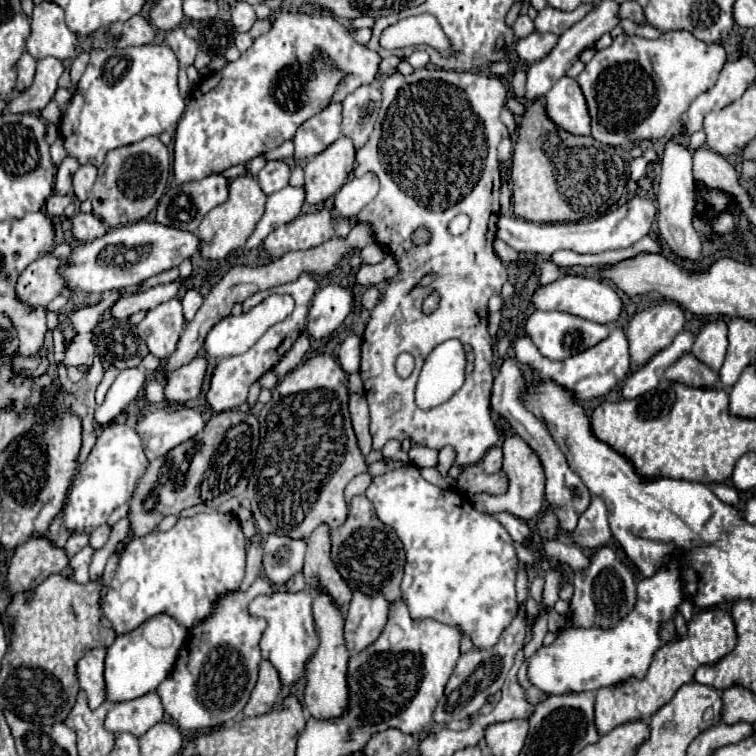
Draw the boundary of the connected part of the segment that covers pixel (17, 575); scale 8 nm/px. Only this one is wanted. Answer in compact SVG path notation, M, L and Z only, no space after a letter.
M33 536L33 540L27 540L15 550L5 582L13 594L33 590L49 574L63 572L67 566L69 556L65 548L57 548L47 536L41 536L41 540Z

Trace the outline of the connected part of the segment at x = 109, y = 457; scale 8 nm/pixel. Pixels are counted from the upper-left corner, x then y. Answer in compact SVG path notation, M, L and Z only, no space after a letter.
M111 422L97 438L97 444L93 446L89 458L85 464L81 464L79 474L75 478L75 484L69 494L69 502L63 514L65 526L71 532L89 532L95 530L99 524L105 524L109 514L123 502L127 502L135 490L137 480L145 474L147 458L141 448L139 434L129 426L121 422Z

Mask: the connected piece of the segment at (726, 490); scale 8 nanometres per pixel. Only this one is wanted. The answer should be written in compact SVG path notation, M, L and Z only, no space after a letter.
M709 484L709 488L715 492L715 496L719 498L719 500L723 500L725 504L737 504L739 502L739 498L737 498L737 490L733 488L733 486L729 486L729 484Z

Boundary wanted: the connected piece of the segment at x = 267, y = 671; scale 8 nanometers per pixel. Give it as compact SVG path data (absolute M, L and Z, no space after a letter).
M261 660L259 666L259 680L251 692L251 698L247 706L243 708L245 716L261 716L271 712L277 698L281 694L281 678L277 676L277 670L269 660Z

